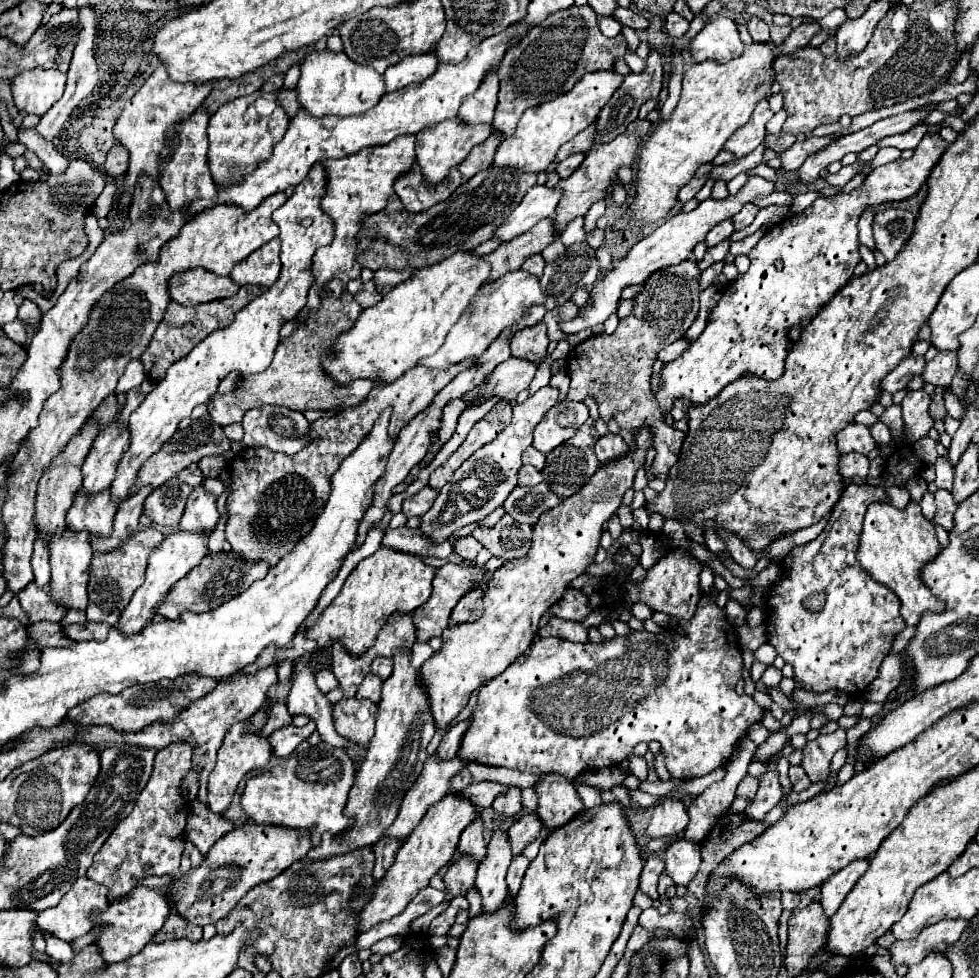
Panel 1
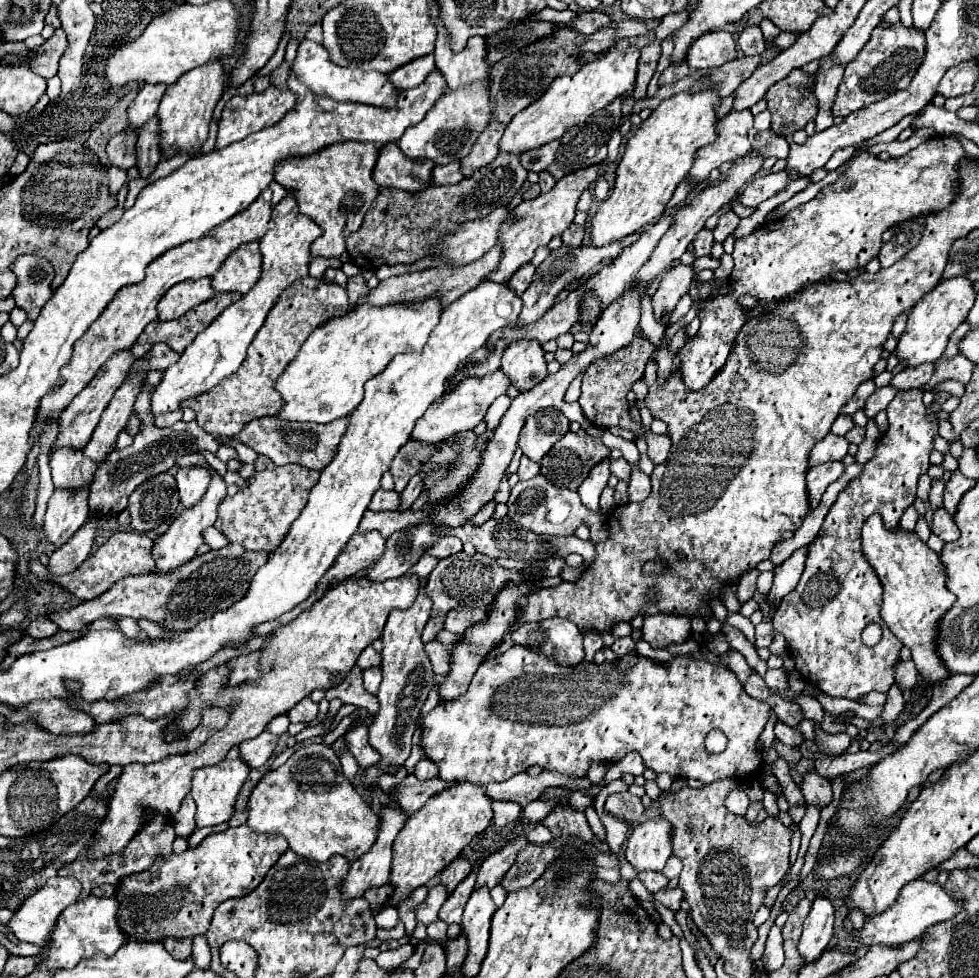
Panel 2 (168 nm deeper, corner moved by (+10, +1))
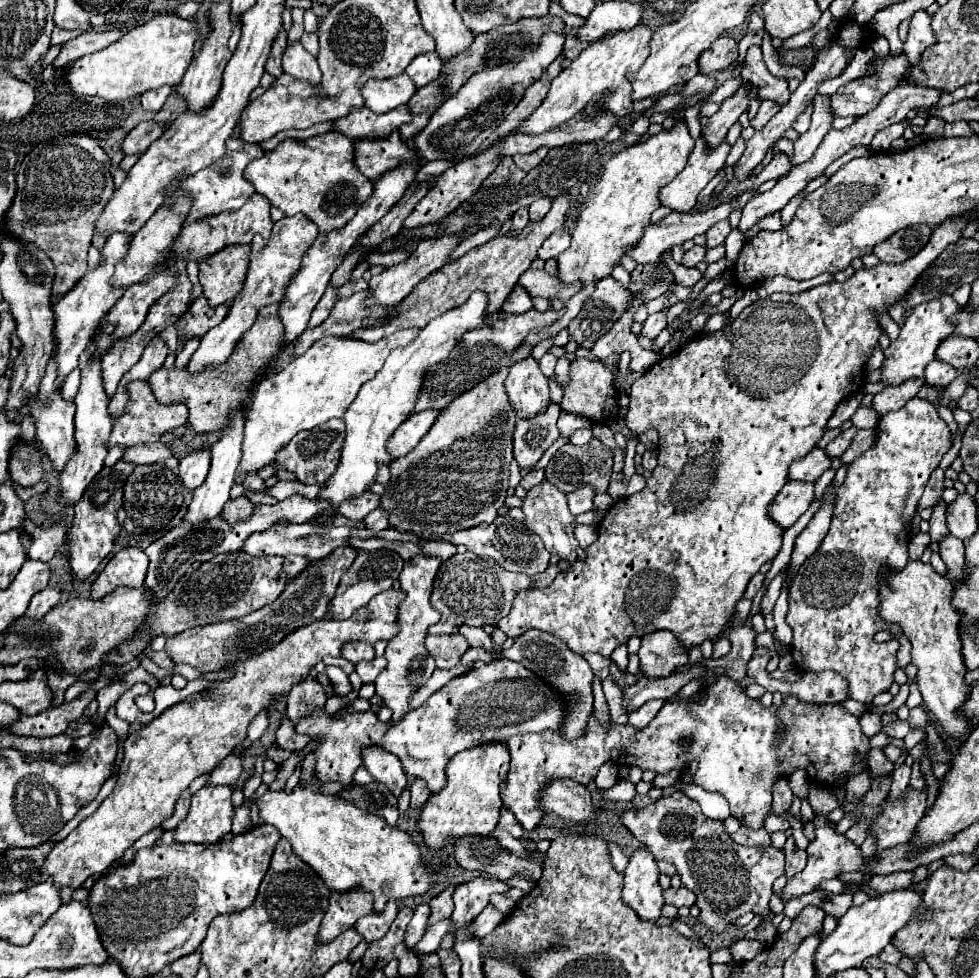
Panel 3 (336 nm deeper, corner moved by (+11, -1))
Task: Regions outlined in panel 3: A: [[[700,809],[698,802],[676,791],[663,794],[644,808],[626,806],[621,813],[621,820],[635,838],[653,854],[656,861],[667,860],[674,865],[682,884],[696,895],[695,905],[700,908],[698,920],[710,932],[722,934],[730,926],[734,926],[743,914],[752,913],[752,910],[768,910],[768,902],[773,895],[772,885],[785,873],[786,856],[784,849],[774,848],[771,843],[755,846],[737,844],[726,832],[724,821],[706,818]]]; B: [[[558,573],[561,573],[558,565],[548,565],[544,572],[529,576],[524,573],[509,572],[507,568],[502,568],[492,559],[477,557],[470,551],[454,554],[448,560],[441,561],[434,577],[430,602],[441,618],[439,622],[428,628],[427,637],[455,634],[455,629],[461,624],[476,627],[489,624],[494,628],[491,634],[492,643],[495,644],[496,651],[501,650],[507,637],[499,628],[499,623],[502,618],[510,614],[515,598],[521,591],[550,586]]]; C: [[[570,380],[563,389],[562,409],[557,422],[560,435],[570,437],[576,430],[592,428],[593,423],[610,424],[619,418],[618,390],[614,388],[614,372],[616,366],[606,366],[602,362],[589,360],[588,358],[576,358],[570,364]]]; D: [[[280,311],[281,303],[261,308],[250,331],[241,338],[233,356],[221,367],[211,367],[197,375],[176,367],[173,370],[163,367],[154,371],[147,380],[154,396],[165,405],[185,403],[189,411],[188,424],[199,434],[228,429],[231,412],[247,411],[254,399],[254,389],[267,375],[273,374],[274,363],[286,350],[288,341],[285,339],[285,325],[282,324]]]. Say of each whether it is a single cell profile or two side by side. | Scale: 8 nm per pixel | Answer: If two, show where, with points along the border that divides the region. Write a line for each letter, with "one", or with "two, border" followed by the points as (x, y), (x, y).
A: one
B: one
C: two, border (561, 410), (583, 415), (592, 423)
D: one

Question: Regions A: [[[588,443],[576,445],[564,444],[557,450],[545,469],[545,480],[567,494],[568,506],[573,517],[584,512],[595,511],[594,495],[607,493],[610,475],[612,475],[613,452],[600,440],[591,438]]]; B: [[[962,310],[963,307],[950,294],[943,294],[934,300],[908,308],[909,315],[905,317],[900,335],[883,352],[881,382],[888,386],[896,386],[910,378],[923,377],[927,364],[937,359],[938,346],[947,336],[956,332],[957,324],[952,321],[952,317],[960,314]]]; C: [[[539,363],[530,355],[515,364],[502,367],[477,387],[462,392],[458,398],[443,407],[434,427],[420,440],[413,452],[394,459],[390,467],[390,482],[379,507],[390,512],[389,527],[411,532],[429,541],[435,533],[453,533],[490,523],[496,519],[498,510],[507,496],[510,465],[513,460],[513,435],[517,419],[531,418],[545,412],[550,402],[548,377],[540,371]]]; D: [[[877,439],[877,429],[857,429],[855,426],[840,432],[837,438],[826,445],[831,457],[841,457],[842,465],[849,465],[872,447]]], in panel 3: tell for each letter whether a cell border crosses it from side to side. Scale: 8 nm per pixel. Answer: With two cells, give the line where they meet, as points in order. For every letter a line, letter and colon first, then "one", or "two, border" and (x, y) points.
A: two, border (597, 492), (586, 483), (567, 494)
B: one
C: two, border (508, 367), (503, 386), (505, 394), (518, 417)
D: two, border (858, 429), (850, 443), (841, 456)

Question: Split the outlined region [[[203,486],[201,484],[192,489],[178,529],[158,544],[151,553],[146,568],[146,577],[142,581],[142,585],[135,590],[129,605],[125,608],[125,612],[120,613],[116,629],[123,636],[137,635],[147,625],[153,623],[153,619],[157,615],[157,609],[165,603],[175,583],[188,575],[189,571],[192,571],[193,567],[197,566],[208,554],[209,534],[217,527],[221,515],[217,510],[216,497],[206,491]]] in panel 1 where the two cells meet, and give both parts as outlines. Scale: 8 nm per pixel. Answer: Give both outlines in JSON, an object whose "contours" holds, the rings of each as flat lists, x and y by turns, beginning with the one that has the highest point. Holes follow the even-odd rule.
{"contours":[[[199,485,189,494,178,531,202,532,210,534,220,521,220,513,216,506,216,497]],[[175,530,151,553,146,568,146,577,142,585,135,590,125,612,120,613,116,629,123,636,134,636,153,623,157,609,165,603,172,587,179,579,184,578,208,554,209,534,202,532,183,532]]]}

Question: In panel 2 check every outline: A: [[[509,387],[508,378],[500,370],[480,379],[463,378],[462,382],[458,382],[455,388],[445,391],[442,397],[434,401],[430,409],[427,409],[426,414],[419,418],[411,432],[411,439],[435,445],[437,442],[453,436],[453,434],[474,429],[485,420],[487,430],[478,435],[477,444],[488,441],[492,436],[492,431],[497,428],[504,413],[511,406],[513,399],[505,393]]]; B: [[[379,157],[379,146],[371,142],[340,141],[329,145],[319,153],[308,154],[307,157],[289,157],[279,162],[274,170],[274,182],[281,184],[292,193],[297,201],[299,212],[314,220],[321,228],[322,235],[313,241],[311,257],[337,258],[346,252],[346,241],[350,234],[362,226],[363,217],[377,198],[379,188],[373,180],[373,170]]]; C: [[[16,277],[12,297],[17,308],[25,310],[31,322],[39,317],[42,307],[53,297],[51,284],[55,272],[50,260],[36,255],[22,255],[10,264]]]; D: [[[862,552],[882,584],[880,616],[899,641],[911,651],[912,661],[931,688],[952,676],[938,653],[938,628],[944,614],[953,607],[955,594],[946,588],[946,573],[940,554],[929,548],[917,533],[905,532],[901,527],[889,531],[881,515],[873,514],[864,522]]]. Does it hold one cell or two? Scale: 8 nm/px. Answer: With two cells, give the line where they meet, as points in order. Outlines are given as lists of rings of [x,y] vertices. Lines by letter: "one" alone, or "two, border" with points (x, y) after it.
A: two, border (505, 394), (499, 395), (489, 405), (484, 413), (484, 419)
B: one
C: one
D: one

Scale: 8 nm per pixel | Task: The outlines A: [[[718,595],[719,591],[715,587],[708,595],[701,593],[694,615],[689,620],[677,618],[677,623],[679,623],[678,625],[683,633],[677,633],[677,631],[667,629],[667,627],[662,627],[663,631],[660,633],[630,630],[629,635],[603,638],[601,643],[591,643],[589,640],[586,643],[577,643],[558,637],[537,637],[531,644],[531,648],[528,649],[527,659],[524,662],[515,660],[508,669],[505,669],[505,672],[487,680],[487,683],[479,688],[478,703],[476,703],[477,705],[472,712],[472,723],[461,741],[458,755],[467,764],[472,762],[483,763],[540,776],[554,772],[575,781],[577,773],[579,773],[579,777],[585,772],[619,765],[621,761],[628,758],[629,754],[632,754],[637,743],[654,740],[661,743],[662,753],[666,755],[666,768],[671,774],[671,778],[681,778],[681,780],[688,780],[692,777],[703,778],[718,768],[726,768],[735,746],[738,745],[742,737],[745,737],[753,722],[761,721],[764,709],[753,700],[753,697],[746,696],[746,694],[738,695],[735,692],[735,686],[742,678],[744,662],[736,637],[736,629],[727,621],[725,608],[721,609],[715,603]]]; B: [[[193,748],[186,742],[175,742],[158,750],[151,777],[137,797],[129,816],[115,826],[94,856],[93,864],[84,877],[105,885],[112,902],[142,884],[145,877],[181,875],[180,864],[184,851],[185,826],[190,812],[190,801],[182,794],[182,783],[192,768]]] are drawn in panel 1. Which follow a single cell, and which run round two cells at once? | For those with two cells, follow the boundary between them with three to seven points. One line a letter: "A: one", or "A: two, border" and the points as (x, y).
A: one
B: one

